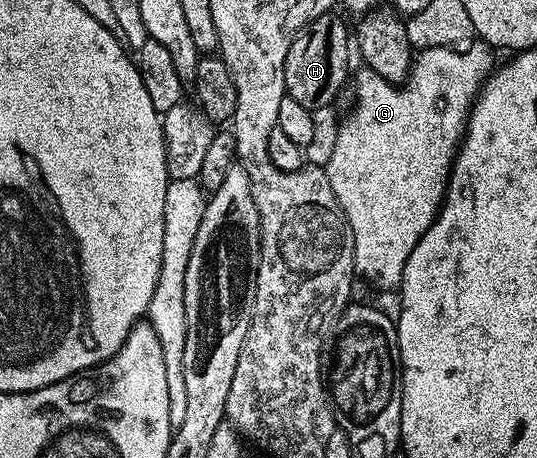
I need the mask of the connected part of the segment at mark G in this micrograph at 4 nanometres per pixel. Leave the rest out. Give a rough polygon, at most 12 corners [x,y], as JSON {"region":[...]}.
{"region":[[485,44],[368,68],[323,178],[353,269],[400,287],[441,210]]}

